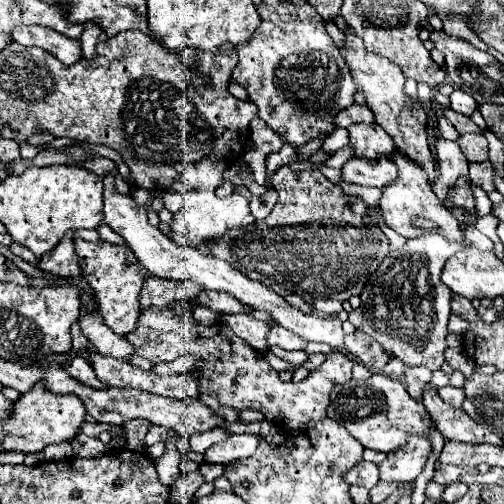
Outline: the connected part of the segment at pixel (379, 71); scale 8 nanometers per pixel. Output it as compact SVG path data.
M348 26L344 30L344 42L340 48L340 54L344 54L344 60L352 72L352 78L356 80L356 90L364 94L366 106L374 112L376 122L394 138L394 144L408 152L412 160L416 160L420 166L424 166L424 154L430 154L428 148L428 134L426 134L426 112L420 104L412 106L412 100L404 94L404 76L396 64L392 64L388 58L368 54L364 50L364 42L356 32L352 32Z

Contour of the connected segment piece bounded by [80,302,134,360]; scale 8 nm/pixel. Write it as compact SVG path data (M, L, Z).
M94 302L88 304L88 312L80 320L80 328L82 328L84 336L104 356L112 356L112 358L118 358L118 360L130 360L130 356L134 354L132 344L126 338L116 336L110 328L104 326L102 318L94 312Z

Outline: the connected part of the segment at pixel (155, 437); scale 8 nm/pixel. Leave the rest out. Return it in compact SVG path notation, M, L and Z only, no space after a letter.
M150 426L148 434L144 438L144 448L150 448L152 444L166 440L166 436L168 436L168 430L166 428L162 428L162 426Z

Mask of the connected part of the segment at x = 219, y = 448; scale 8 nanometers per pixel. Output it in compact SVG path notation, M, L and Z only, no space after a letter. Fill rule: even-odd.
M232 434L228 440L214 444L212 448L208 448L208 452L204 452L208 462L236 462L240 458L248 458L256 452L260 442L258 434Z

